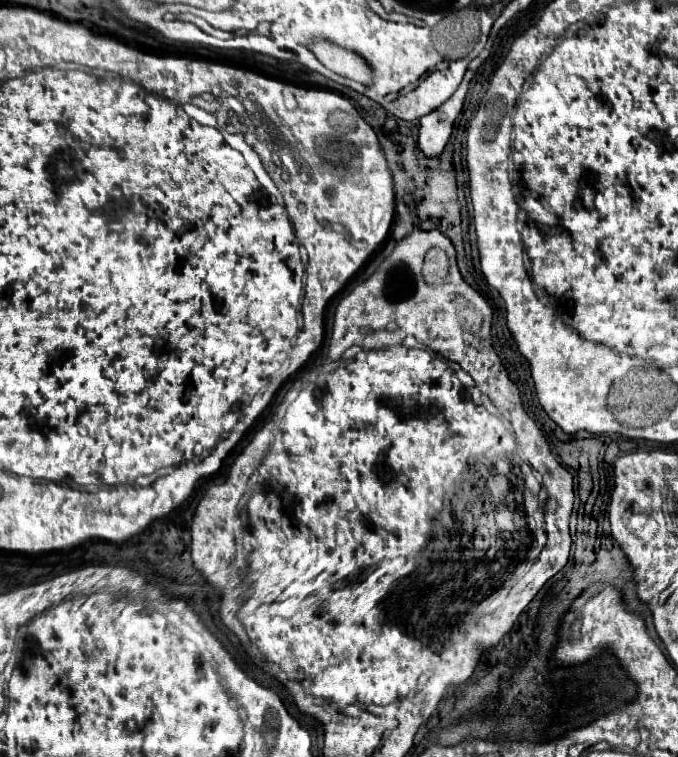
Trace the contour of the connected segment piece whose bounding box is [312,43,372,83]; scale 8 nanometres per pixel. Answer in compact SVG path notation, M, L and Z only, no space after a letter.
M316 43L312 51L318 55L320 63L324 63L330 71L342 77L348 77L360 83L368 83L372 79L372 71L368 63L350 51L342 51L340 47L334 47L330 43Z

